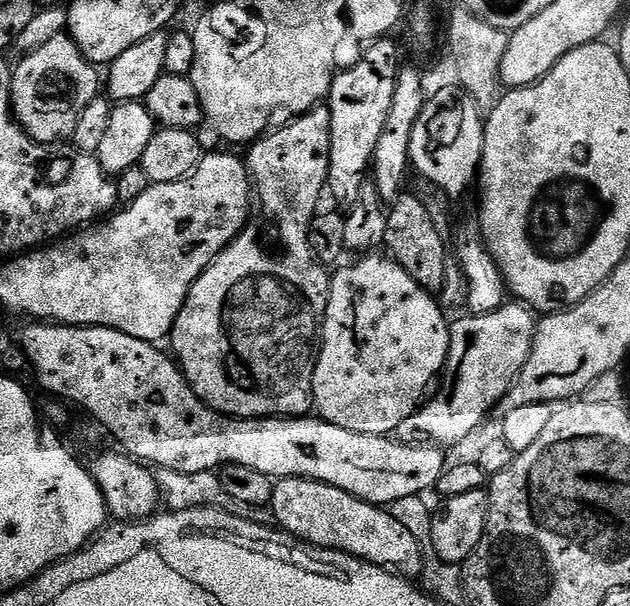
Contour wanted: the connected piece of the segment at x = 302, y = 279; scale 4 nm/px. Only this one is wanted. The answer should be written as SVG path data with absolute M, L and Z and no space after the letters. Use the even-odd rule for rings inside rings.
M317 106L288 123L292 124L269 131L247 149L248 174L265 216L245 224L231 244L192 283L170 337L171 351L196 397L215 412L238 420L304 418L313 407L314 345L328 308L330 272L313 255L308 235L312 217L321 207L320 195L325 195L328 186L330 114L327 107Z

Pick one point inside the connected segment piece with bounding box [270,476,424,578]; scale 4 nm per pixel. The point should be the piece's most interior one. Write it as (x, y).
(319, 514)

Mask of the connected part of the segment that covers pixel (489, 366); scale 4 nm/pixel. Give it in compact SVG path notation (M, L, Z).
M508 302L494 312L465 315L450 328L448 360L442 373L442 380L448 385L432 401L421 403L416 412L402 422L398 429L401 441L431 442L436 446L462 443L483 426L496 404L498 408L522 366L526 366L536 333L537 317L531 308Z

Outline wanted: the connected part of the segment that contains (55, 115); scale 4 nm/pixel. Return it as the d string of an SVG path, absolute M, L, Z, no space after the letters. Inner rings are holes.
M65 34L63 36L55 36L50 38L50 42L42 42L42 46L38 46L33 52L27 53L23 57L24 61L19 65L15 65L12 74L12 114L17 124L23 128L24 133L30 138L34 138L39 144L59 144L67 141L74 134L74 126L78 126L78 118L82 118L82 110L86 110L86 106L90 106L90 102L94 102L94 98L101 95L102 92L102 76L98 73L97 65L94 65L87 60L87 58L80 53L78 46L73 42L72 37Z

